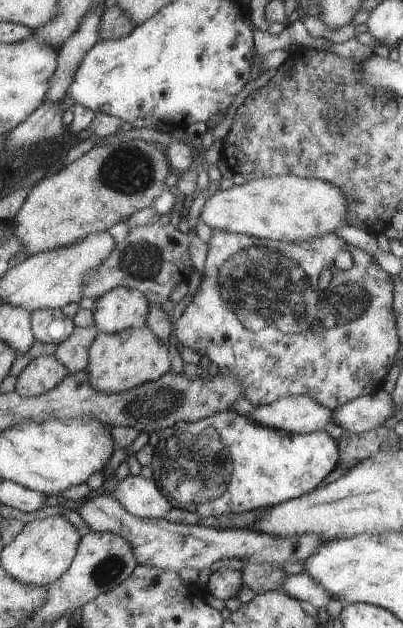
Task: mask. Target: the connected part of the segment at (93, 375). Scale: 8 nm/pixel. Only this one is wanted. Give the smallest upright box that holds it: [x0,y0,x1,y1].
[86,325,170,392]

